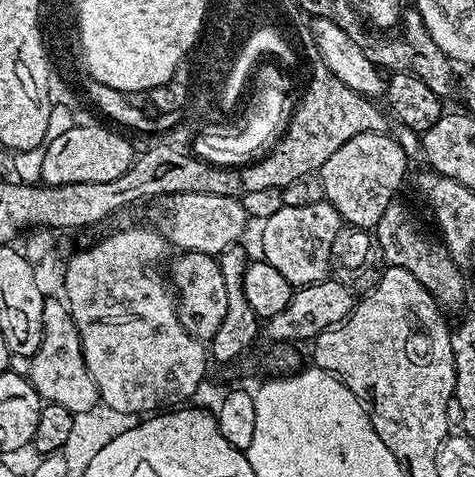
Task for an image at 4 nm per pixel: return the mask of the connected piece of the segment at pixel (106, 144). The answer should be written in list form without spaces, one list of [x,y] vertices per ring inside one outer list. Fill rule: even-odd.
[[[75,124],[66,133],[59,134],[45,146],[41,182],[57,187],[66,184],[114,181],[131,165],[134,152],[131,140],[109,126]]]

